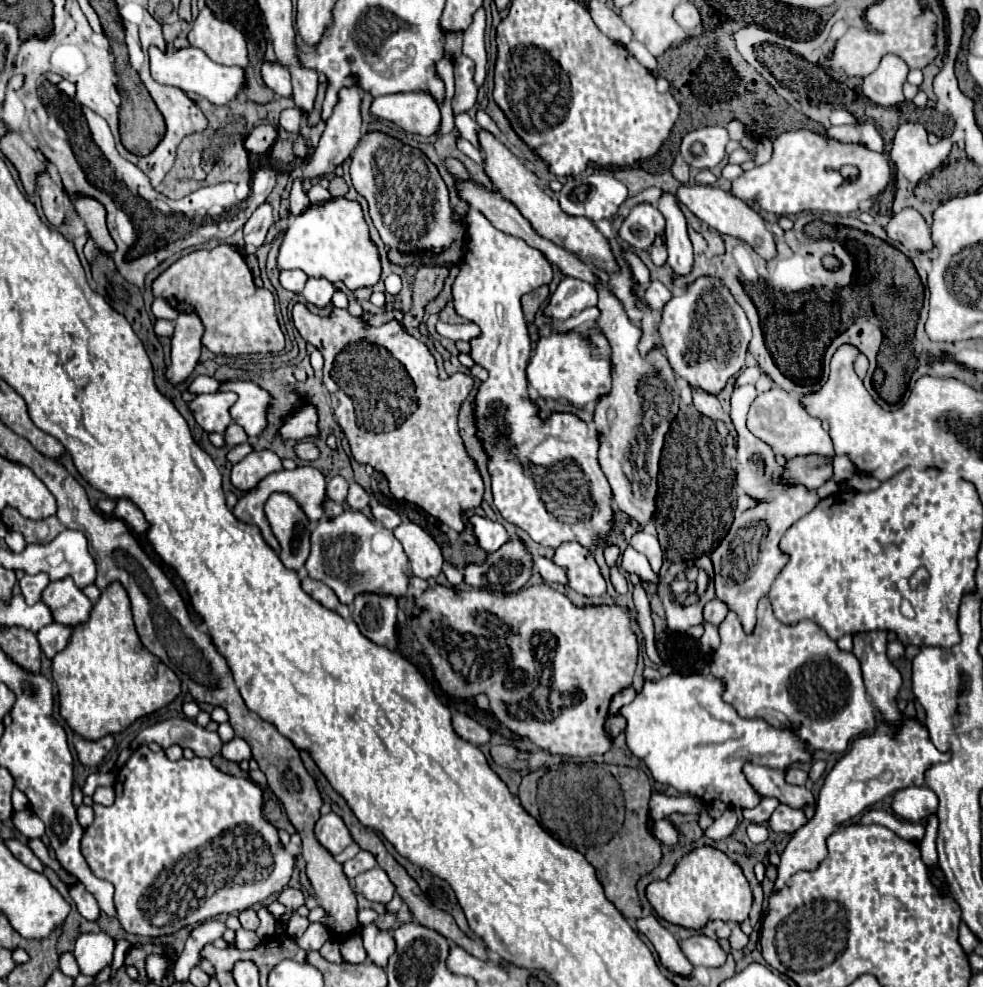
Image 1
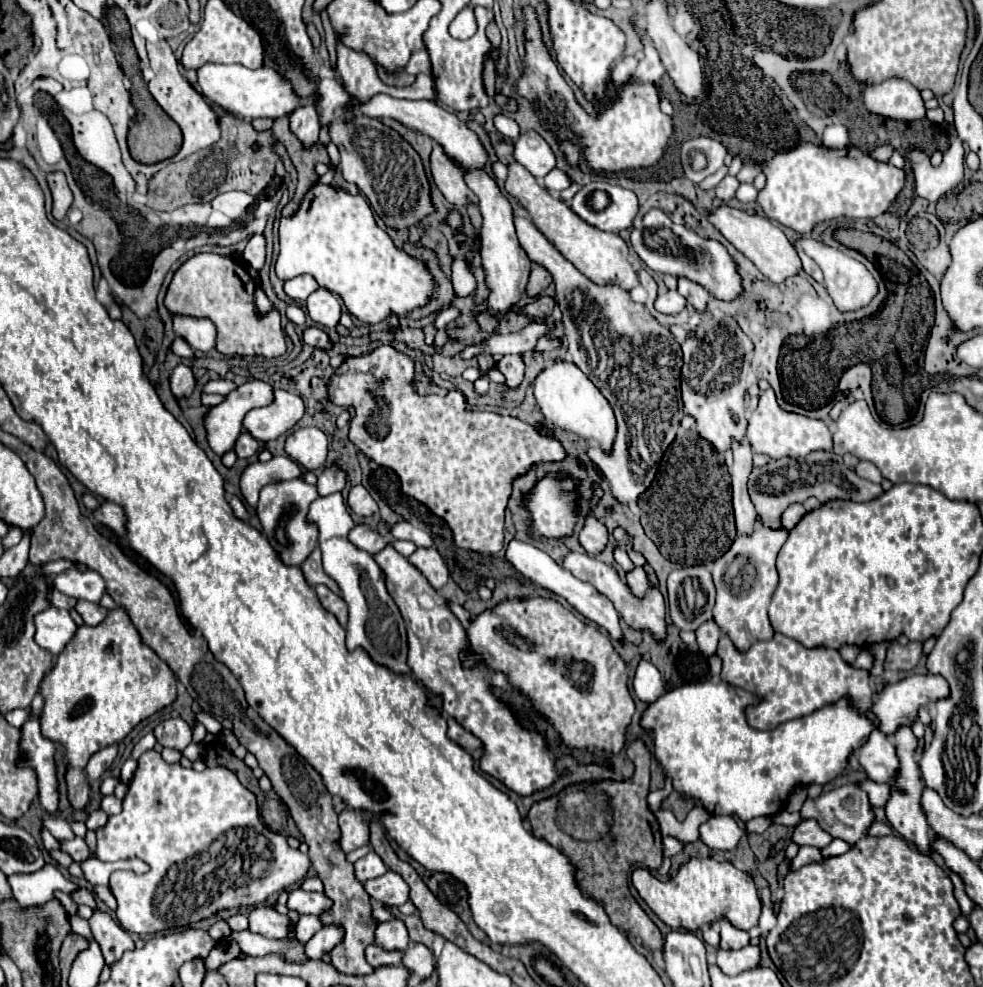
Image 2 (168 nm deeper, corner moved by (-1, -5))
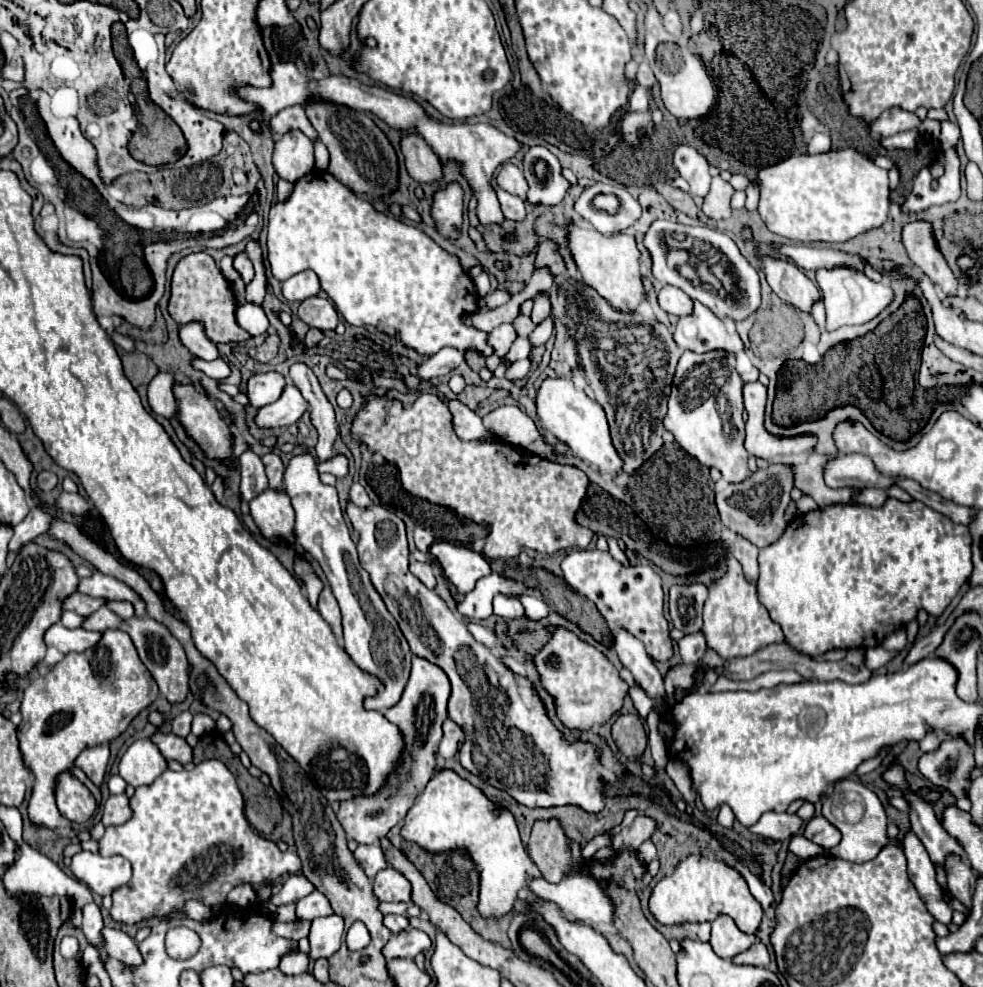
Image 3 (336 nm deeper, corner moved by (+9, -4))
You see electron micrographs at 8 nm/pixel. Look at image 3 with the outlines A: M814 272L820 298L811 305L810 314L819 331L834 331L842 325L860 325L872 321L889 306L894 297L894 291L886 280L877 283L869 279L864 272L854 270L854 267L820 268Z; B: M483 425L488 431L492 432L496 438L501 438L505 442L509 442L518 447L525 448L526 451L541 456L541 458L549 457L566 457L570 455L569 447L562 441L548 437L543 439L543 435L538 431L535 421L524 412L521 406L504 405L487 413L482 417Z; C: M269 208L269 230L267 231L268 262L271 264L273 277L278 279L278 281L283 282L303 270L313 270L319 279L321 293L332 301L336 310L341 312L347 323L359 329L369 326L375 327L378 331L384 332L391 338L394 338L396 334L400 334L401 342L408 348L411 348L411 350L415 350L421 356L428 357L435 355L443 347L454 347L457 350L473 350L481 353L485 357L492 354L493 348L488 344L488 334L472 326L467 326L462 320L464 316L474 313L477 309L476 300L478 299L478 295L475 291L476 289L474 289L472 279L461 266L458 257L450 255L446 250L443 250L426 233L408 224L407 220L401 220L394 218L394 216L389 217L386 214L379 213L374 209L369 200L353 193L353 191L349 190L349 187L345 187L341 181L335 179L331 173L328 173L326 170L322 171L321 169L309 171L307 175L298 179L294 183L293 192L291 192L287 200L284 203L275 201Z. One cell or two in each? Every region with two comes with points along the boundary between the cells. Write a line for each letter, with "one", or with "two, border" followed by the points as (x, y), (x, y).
A: two, border (820, 295), (826, 314), (826, 329)
B: one
C: one

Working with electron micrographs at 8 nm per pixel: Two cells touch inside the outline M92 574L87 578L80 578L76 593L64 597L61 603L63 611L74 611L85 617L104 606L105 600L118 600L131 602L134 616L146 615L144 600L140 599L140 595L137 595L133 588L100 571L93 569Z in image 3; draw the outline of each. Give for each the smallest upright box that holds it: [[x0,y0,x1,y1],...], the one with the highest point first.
[[76,570,146,617],[61,592,105,617]]

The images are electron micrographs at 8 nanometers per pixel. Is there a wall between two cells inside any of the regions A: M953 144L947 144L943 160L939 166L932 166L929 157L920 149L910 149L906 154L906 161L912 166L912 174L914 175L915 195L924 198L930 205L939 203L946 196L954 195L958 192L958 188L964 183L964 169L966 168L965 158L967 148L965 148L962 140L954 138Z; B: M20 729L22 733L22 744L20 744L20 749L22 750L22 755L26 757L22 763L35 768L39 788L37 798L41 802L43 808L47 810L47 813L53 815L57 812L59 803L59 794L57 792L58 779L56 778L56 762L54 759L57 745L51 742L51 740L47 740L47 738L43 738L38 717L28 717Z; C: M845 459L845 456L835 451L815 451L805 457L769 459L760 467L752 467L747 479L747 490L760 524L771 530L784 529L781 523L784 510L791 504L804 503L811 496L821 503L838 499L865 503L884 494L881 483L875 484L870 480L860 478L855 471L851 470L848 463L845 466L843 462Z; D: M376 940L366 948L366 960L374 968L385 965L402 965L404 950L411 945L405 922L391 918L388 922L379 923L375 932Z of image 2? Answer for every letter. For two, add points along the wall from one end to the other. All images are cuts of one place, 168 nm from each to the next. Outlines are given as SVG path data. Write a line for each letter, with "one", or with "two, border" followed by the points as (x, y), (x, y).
A: one
B: one
C: one
D: two, border (374, 943), (385, 949), (403, 951)

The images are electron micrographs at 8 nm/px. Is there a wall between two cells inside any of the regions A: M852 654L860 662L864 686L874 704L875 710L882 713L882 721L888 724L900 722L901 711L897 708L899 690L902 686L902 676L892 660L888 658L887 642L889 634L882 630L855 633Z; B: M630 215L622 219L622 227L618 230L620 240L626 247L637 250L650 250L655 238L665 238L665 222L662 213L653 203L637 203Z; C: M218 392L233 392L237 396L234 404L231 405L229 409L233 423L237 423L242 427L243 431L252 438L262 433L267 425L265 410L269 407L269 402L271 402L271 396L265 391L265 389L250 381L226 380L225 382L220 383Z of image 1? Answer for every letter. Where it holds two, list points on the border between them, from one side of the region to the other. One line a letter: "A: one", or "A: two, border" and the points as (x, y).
A: one
B: one
C: one

